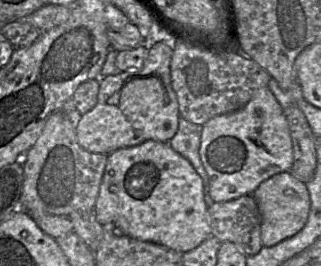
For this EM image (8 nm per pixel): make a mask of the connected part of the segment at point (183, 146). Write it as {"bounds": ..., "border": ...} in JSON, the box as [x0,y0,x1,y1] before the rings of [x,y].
{"bounds":[170,118,215,208],"border":[[[179,118],[179,127],[176,135],[170,140],[171,148],[187,159],[203,180],[204,200],[208,208],[215,202],[210,196],[210,182],[208,174],[202,164],[199,150],[201,145],[203,126]]]}

